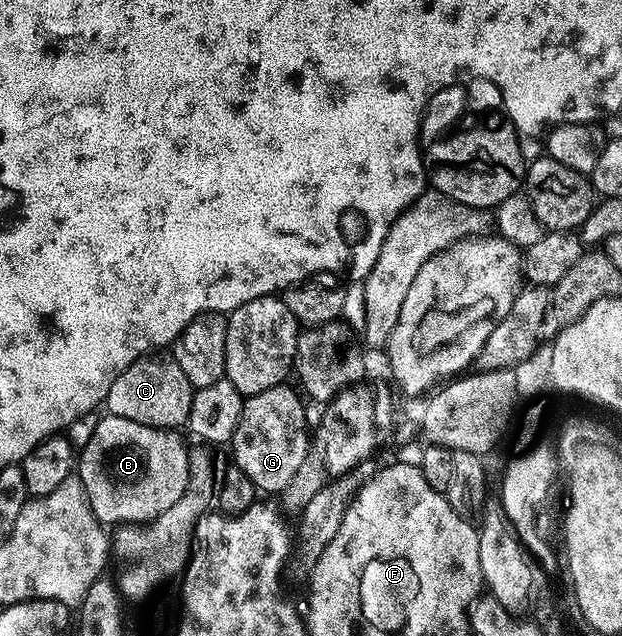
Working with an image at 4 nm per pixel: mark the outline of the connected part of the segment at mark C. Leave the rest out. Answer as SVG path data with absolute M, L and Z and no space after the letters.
M141 357L133 364L129 364L125 372L116 376L113 388L109 388L107 393L106 413L113 418L133 420L137 424L145 424L158 430L186 427L193 388L185 372L181 372L181 368L175 363L174 357L155 357Z

